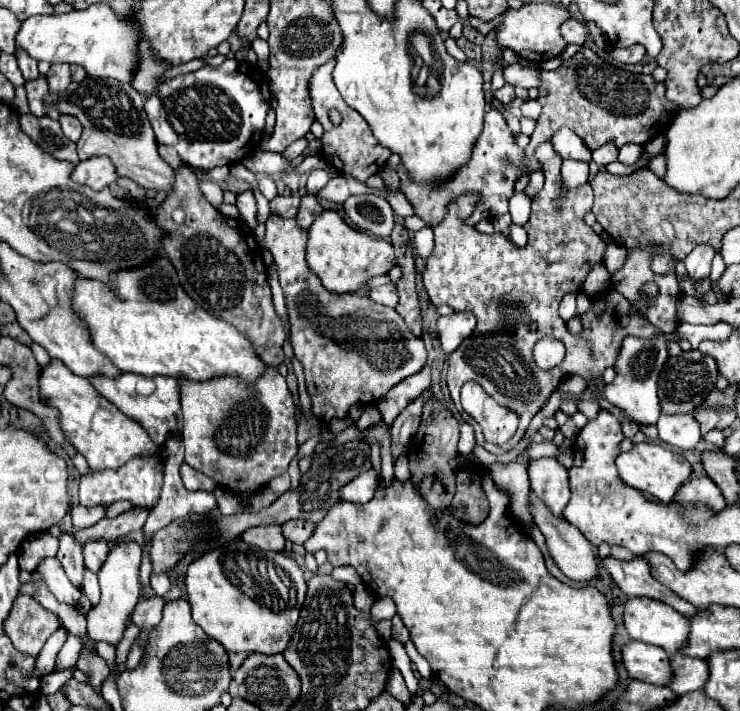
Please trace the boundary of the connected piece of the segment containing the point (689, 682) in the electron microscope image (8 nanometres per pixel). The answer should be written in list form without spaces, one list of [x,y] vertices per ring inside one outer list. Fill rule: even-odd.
[[[674,655],[670,657],[672,661],[672,671],[674,679],[668,685],[672,691],[678,695],[690,693],[690,691],[700,691],[704,689],[708,681],[708,661],[706,659],[696,659],[696,657],[686,657],[686,655]]]

